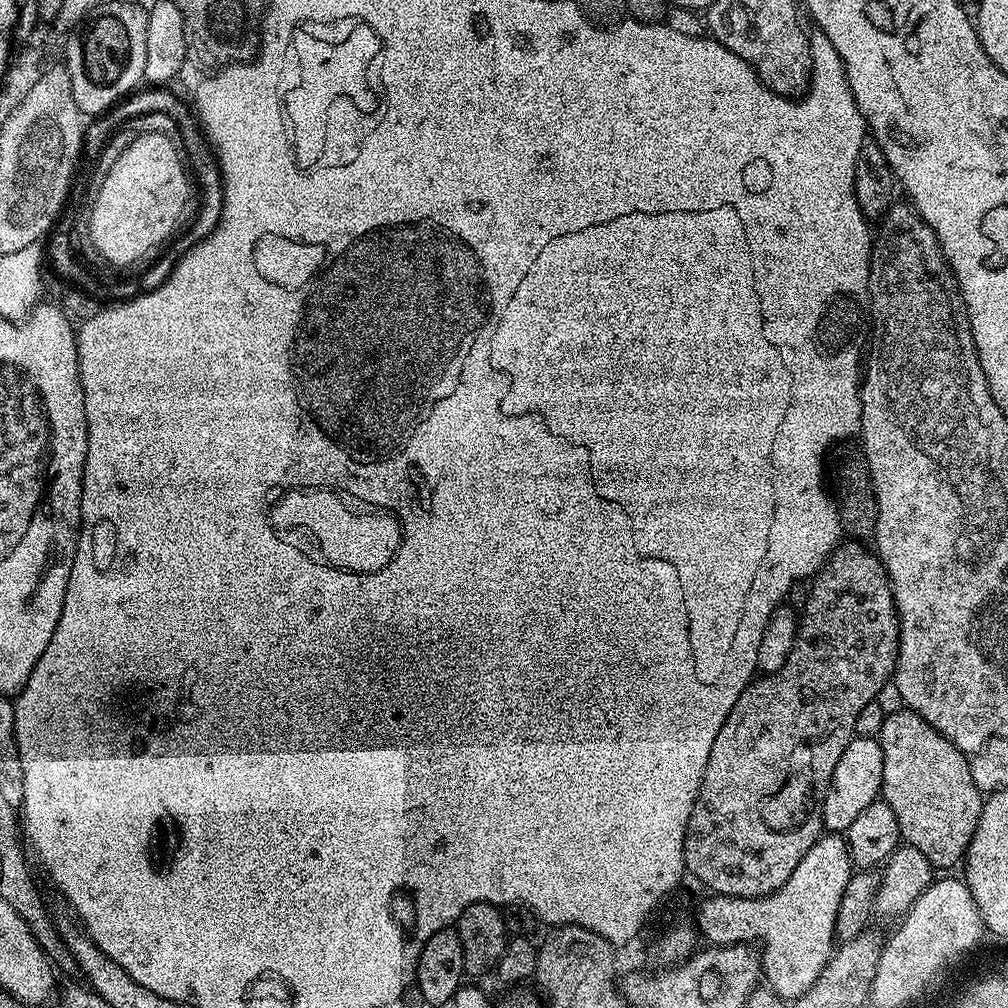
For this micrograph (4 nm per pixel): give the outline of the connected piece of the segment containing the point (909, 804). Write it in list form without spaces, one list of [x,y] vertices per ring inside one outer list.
[[[907,706],[885,715],[878,739],[882,746],[882,799],[898,818],[901,841],[923,854],[933,869],[959,865],[985,801],[970,778],[969,757]]]

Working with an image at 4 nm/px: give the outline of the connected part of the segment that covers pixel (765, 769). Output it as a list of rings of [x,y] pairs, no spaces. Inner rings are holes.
[[[826,561],[824,567],[816,573],[814,579],[811,581],[812,589],[808,592],[808,597],[804,600],[804,616],[799,617],[798,627],[796,630],[796,641],[790,650],[790,658],[786,658],[786,662],[780,667],[777,672],[771,674],[761,675],[759,678],[753,679],[742,690],[742,694],[738,698],[738,702],[734,702],[734,706],[730,710],[730,714],[726,718],[726,722],[722,722],[722,730],[718,730],[718,738],[714,738],[714,746],[710,749],[710,758],[704,764],[704,773],[702,774],[702,786],[698,798],[694,802],[694,810],[690,810],[690,822],[686,826],[686,838],[684,839],[684,867],[689,873],[692,872],[705,884],[706,887],[712,888],[711,890],[717,896],[741,896],[742,898],[758,898],[759,896],[770,895],[775,888],[782,886],[786,882],[786,878],[790,878],[790,874],[794,874],[794,866],[798,866],[798,862],[802,862],[802,858],[806,854],[806,850],[810,850],[810,846],[814,846],[814,842],[819,840],[824,828],[824,819],[822,819],[822,810],[824,809],[824,795],[828,793],[828,787],[832,781],[834,774],[834,766],[838,766],[838,758],[842,758],[842,750],[846,750],[846,746],[852,741],[853,735],[856,731],[855,720],[858,714],[861,713],[862,706],[866,706],[867,702],[864,700],[864,688],[844,688],[844,672],[840,672],[840,636],[834,636],[834,620],[830,620],[830,561]]]

